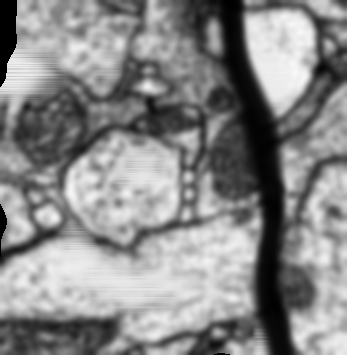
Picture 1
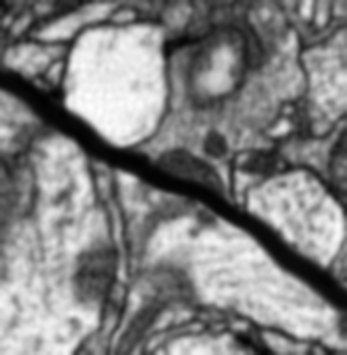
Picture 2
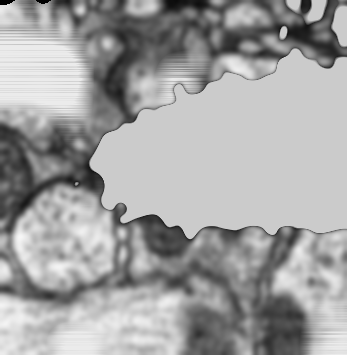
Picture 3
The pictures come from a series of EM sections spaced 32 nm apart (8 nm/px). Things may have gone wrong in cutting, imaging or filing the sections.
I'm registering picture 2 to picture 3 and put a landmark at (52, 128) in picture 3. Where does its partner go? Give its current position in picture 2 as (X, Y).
(312, 109)

